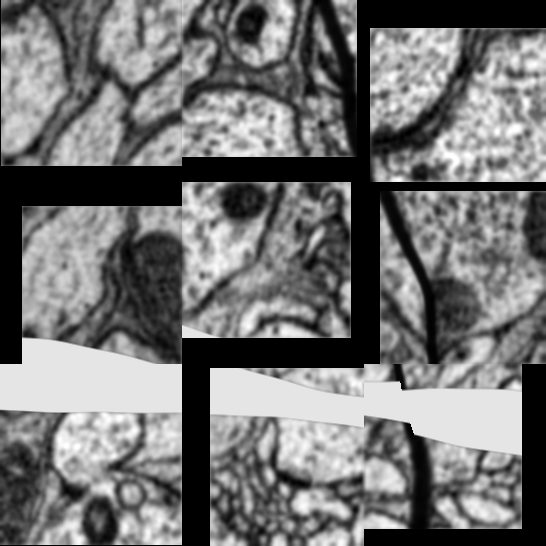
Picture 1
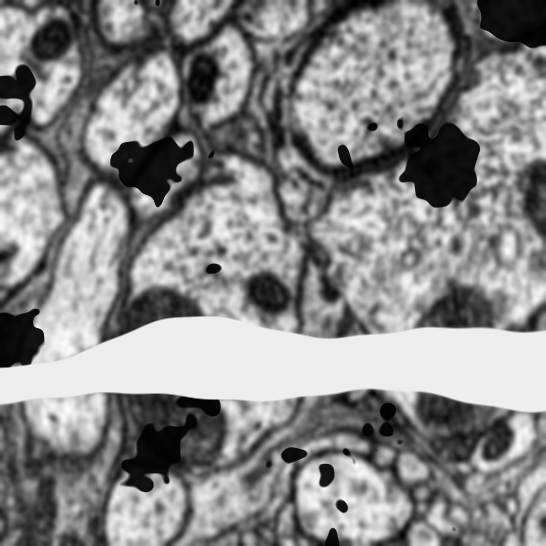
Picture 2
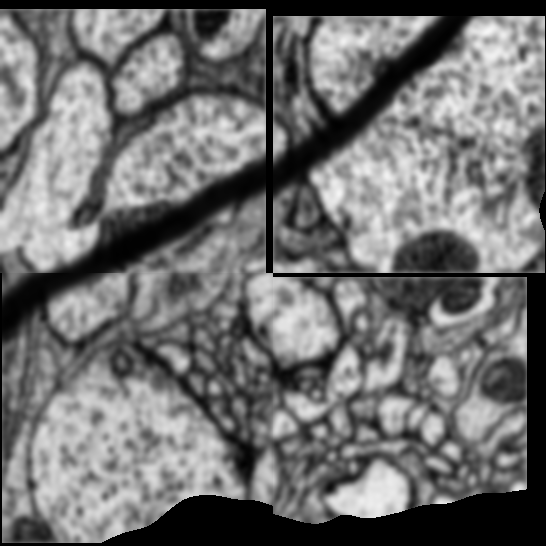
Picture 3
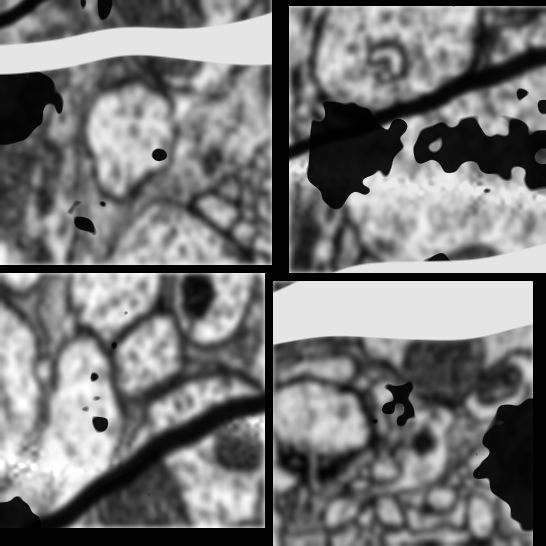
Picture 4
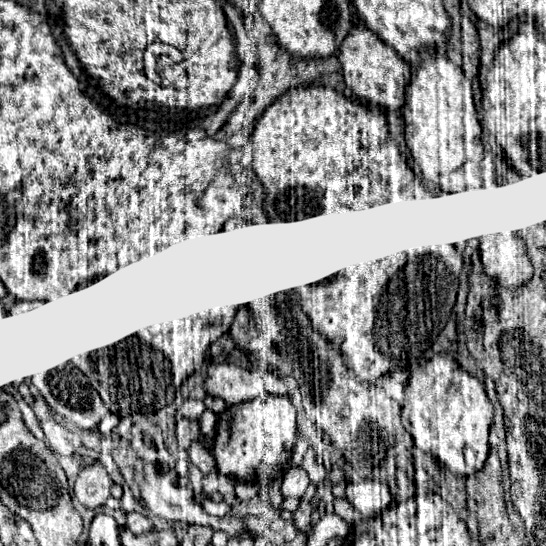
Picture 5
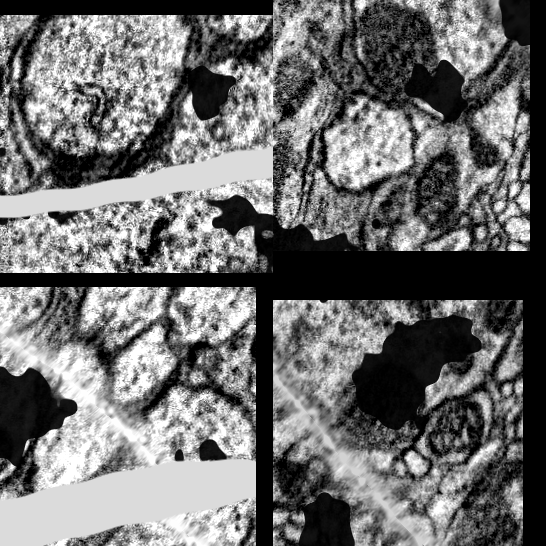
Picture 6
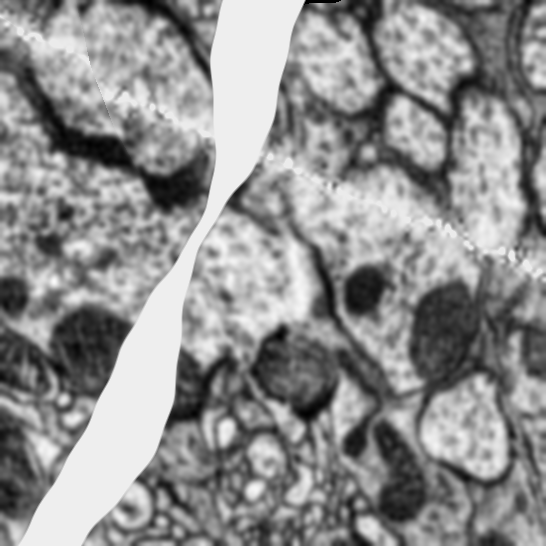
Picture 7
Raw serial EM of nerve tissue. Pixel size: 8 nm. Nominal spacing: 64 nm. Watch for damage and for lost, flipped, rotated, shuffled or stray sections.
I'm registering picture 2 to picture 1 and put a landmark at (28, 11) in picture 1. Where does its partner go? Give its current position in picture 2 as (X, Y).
(8, 143)

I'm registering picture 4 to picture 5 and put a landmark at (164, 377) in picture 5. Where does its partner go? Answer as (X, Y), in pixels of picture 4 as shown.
(405, 367)

